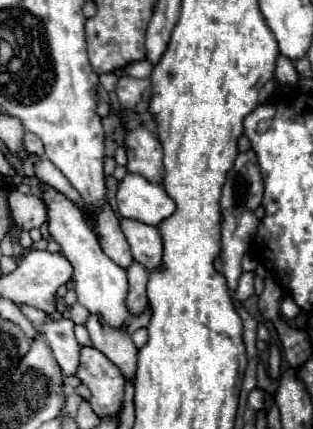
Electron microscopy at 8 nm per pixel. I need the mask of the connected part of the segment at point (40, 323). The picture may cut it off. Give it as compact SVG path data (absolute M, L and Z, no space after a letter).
M23 306L21 312L31 320L35 330L53 350L53 356L61 366L63 376L73 376L79 366L79 344L73 334L73 320L67 318L53 320L49 314L33 306Z

